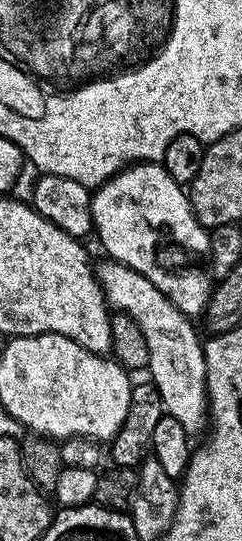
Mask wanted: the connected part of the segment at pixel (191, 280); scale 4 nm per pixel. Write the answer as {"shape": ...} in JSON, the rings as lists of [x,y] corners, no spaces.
{"shape":[[[162,162],[140,163],[128,165],[122,171],[115,172],[104,182],[91,197],[91,212],[93,213],[94,234],[99,234],[103,247],[110,258],[127,267],[132,267],[137,273],[149,277],[157,289],[171,298],[189,317],[202,316],[207,302],[211,299],[212,280],[208,272],[187,271],[187,275],[163,275],[155,263],[151,263],[151,251],[143,251],[139,247],[139,223],[143,219],[155,219],[155,223],[171,223],[171,231],[175,231],[175,239],[179,239],[179,231],[183,231],[183,239],[195,239],[195,247],[203,247],[203,243],[211,243],[208,228],[202,227],[195,220],[188,192],[180,184],[175,183],[163,166]]]}

